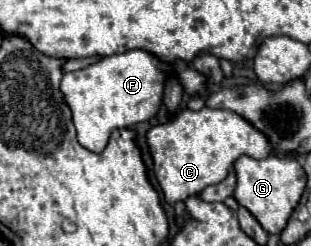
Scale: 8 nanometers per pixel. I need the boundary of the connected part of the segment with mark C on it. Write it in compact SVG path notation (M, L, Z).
M184 108L170 122L154 126L146 138L154 158L154 172L168 204L200 194L210 184L220 184L242 154L252 158L268 158L274 154L270 140L248 120L230 110L202 108L192 112Z

